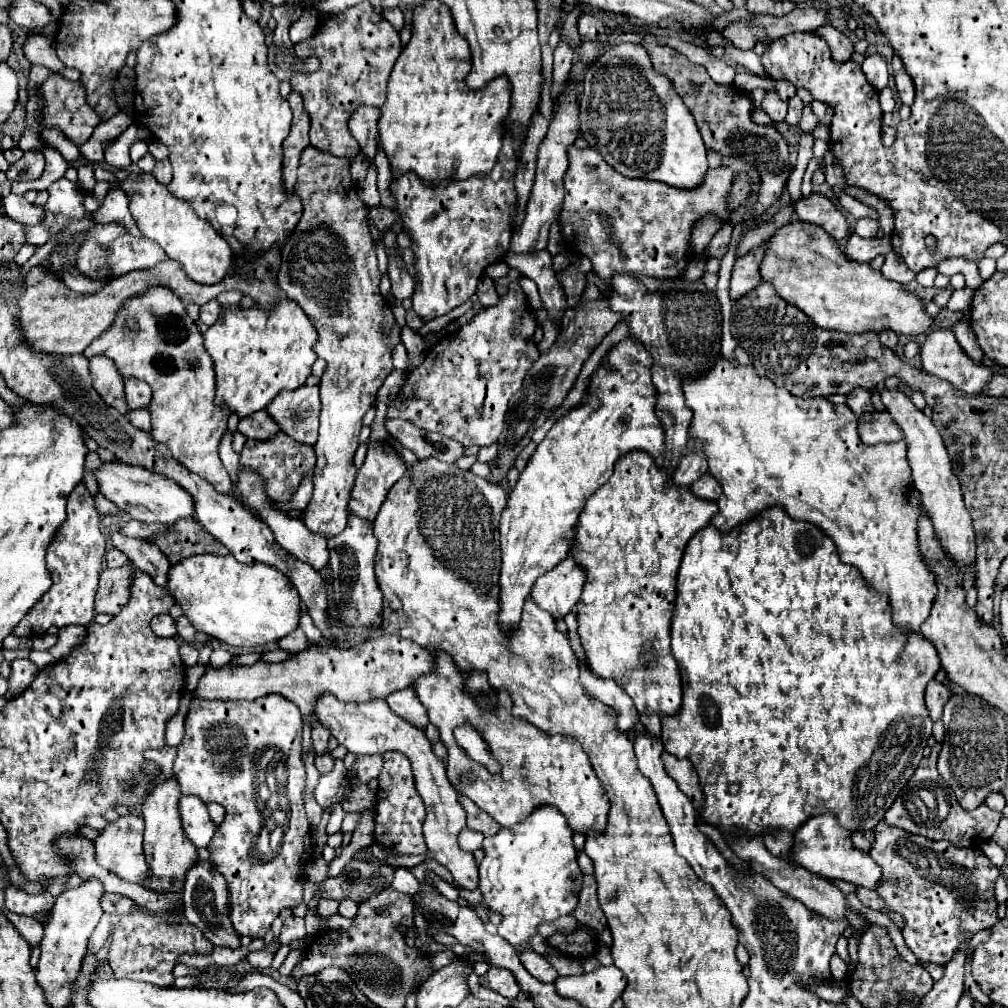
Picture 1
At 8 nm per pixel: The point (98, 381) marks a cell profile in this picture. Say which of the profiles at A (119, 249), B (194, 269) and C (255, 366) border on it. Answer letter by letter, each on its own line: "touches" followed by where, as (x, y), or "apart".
A: apart
B: apart
C: apart

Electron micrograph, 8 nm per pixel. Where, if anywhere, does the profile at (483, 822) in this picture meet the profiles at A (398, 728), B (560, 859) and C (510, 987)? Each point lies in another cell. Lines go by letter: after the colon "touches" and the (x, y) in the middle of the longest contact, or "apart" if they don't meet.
A: touches (463, 809)
B: touches (493, 834)
C: apart

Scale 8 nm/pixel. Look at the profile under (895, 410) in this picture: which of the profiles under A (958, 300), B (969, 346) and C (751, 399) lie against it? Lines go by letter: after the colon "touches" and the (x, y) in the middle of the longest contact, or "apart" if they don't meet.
A: apart
B: apart
C: touches (907, 461)

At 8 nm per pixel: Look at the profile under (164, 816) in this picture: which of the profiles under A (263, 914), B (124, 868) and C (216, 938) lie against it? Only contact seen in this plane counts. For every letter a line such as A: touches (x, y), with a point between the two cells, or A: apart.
A: touches (178, 785)
B: touches (143, 850)
C: touches (186, 873)

